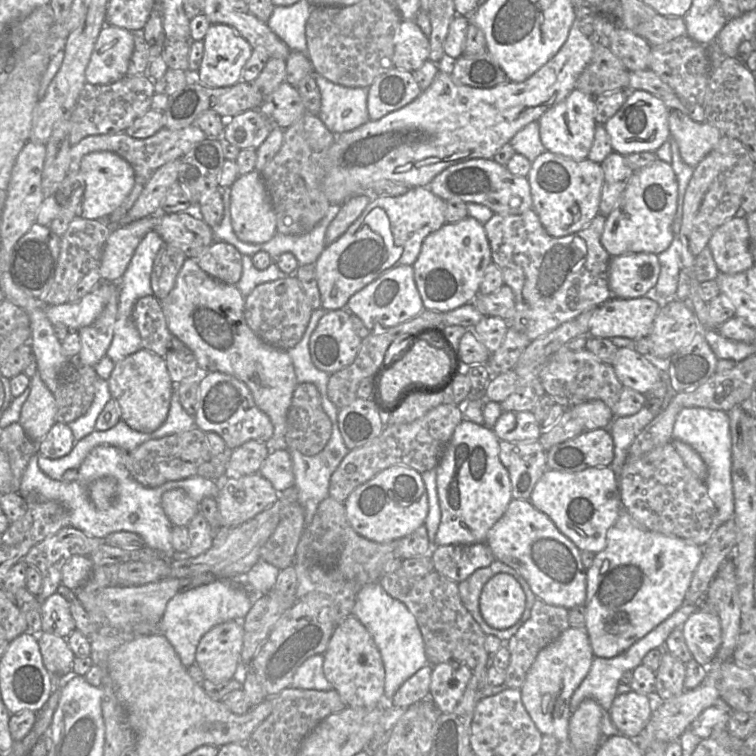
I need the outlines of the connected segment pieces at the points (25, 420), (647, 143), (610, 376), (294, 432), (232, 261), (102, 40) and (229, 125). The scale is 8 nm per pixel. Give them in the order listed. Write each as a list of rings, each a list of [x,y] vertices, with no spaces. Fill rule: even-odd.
[[[38,372],[30,378],[30,393],[24,402],[19,424],[27,436],[39,443],[56,422],[57,405]]]
[[[631,90],[623,106],[604,124],[614,152],[624,157],[640,152],[656,152],[671,138],[667,108],[662,99],[644,90]]]
[[[586,349],[554,353],[540,367],[540,382],[545,394],[552,397],[555,404],[560,404],[564,408],[571,408],[590,400],[601,400],[613,409],[624,387],[618,380],[613,366],[603,363]]]
[[[310,382],[298,384],[288,410],[286,432],[280,445],[284,445],[288,449],[296,449],[307,456],[314,456],[324,449],[331,434],[332,422],[323,409],[318,388]]]
[[[214,241],[200,256],[192,259],[212,278],[236,285],[242,275],[242,256],[232,244]]]
[[[106,24],[100,31],[87,65],[86,82],[93,85],[114,83],[128,74],[135,47],[135,33]]]
[[[249,109],[225,121],[222,140],[241,150],[258,149],[271,130],[272,124],[259,109]]]

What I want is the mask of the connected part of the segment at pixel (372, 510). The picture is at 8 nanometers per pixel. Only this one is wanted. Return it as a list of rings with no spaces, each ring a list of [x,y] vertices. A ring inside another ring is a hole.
[[[405,465],[390,466],[355,488],[344,501],[351,527],[379,543],[397,541],[425,524],[429,506],[421,473]]]

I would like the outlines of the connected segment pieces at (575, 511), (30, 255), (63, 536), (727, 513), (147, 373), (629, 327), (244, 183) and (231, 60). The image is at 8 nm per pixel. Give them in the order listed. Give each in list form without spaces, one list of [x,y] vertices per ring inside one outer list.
[[[610,466],[587,468],[574,473],[547,469],[536,483],[529,500],[581,551],[592,553],[606,547],[607,532],[617,521],[621,510],[617,476]]]
[[[34,223],[14,245],[10,257],[10,273],[14,283],[26,294],[39,298],[47,294],[54,279],[60,253],[60,237],[48,226]]]
[[[65,527],[34,545],[23,558],[28,566],[35,566],[42,575],[42,590],[36,596],[43,603],[57,592],[61,570],[73,555],[90,556],[105,539],[86,535],[74,527]]]
[[[702,407],[683,408],[677,415],[672,436],[674,439],[689,444],[704,460],[708,476],[705,484],[708,495],[714,502],[720,515],[720,525],[734,520],[734,492],[732,485],[732,442],[729,416],[726,411]]]
[[[147,349],[127,356],[115,363],[108,378],[111,397],[121,408],[121,419],[133,430],[151,433],[166,420],[175,385],[169,375],[165,359]]]
[[[612,297],[592,310],[588,322],[589,336],[596,338],[648,337],[660,303],[649,297]]]
[[[257,170],[240,175],[230,187],[230,212],[233,230],[244,243],[263,244],[276,233],[276,216],[261,173]]]
[[[211,24],[204,39],[199,82],[211,87],[232,86],[242,80],[242,70],[252,55],[252,46],[232,27]]]

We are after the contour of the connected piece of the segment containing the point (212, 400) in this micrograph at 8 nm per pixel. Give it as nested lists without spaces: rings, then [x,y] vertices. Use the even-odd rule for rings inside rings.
[[[222,372],[199,375],[195,425],[204,432],[216,432],[225,441],[228,450],[235,449],[249,440],[272,443],[274,426],[269,416],[255,403],[248,386],[238,378]]]

